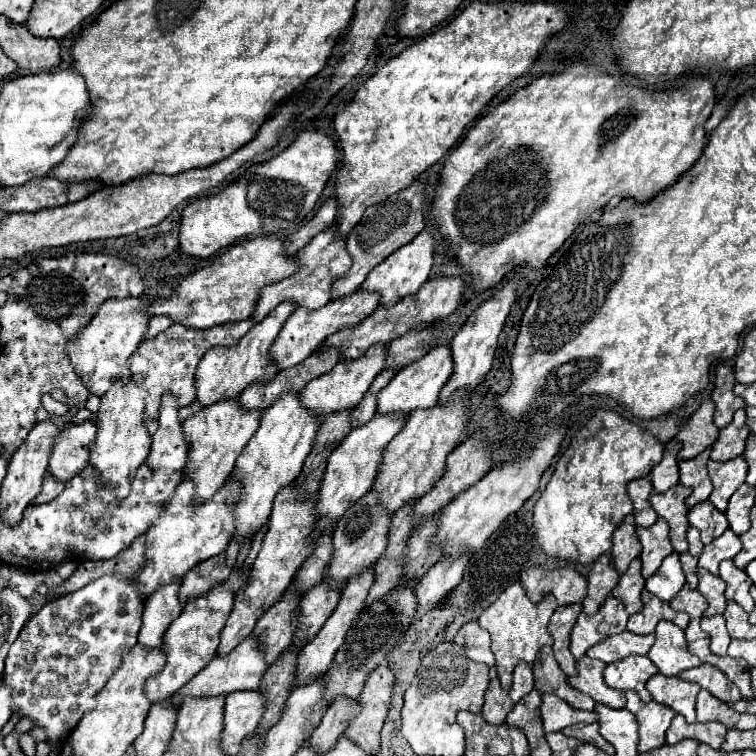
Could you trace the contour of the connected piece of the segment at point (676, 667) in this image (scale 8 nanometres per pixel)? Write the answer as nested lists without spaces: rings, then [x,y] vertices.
[[[662,620],[656,626],[656,642],[648,652],[648,658],[656,664],[664,676],[678,676],[682,670],[700,666],[700,658],[688,650],[684,630],[676,624]]]

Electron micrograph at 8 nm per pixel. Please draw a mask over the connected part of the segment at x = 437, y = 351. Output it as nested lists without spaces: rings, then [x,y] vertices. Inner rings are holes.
[[[440,346],[430,350],[426,356],[422,356],[418,362],[402,368],[396,372],[396,376],[390,380],[390,384],[378,392],[378,414],[396,414],[402,412],[404,416],[408,416],[410,412],[414,412],[416,408],[432,408],[438,404],[438,394],[442,390],[442,386],[448,382],[452,374],[452,354],[448,346]]]

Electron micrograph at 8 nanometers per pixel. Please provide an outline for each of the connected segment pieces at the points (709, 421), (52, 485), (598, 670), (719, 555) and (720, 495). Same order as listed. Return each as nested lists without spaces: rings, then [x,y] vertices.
[[[708,398],[702,406],[692,414],[686,426],[680,430],[678,440],[682,442],[682,450],[678,454],[680,460],[688,460],[710,448],[718,438],[718,428],[714,426],[714,402]]]
[[[46,474],[46,476],[44,476],[44,482],[42,482],[42,492],[38,494],[38,498],[34,498],[34,502],[36,502],[36,504],[50,502],[50,500],[54,500],[62,490],[64,490],[64,484],[58,482],[58,480],[54,480],[50,474]]]
[[[582,656],[580,660],[576,660],[578,674],[570,676],[568,684],[572,688],[578,688],[580,692],[592,696],[600,704],[606,704],[610,708],[624,708],[626,706],[624,692],[606,686],[606,682],[602,678],[604,668],[606,668],[606,664],[602,660],[594,660],[590,656]]]
[[[728,528],[722,536],[718,536],[716,540],[712,540],[710,544],[704,546],[698,566],[708,570],[708,572],[712,572],[716,576],[718,574],[718,564],[722,560],[726,560],[726,558],[734,558],[740,550],[742,550],[740,538]]]
[[[742,456],[730,460],[730,462],[708,462],[708,472],[710,472],[710,480],[714,484],[714,492],[710,494],[710,502],[724,512],[728,506],[730,496],[736,492],[736,488],[740,484],[744,484],[746,474],[748,474],[748,464]]]

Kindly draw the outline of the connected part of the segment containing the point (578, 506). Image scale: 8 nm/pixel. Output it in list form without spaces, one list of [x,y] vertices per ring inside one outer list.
[[[598,410],[592,420],[572,438],[568,450],[560,456],[556,470],[534,506],[532,524],[536,528],[536,540],[544,554],[572,562],[596,562],[598,556],[612,548],[612,534],[618,524],[632,512],[626,486],[636,478],[644,478],[662,460],[662,444],[642,430],[640,426],[624,420],[610,410]]]

